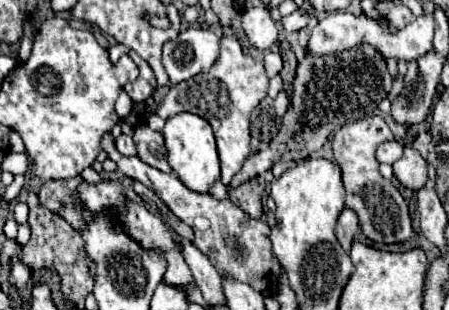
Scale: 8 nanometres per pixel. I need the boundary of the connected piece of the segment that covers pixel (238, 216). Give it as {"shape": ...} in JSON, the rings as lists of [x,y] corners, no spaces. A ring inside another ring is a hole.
{"shape":[[[105,134],[101,144],[103,144],[103,150],[107,150],[109,158],[117,162],[119,172],[123,172],[125,176],[139,180],[147,188],[155,190],[155,194],[169,206],[169,210],[179,220],[183,220],[185,224],[189,224],[193,228],[193,232],[195,232],[193,244],[211,260],[211,264],[217,268],[217,272],[221,276],[233,278],[237,282],[245,282],[257,292],[263,292],[263,290],[275,292],[277,290],[281,266],[279,266],[279,262],[275,262],[275,256],[271,254],[271,242],[269,242],[271,230],[263,220],[255,220],[255,218],[247,216],[231,200],[217,200],[213,194],[201,194],[201,192],[189,190],[177,176],[165,174],[165,172],[145,164],[137,156],[123,158],[117,152],[111,134]],[[197,218],[203,218],[203,222],[197,222]]]}

